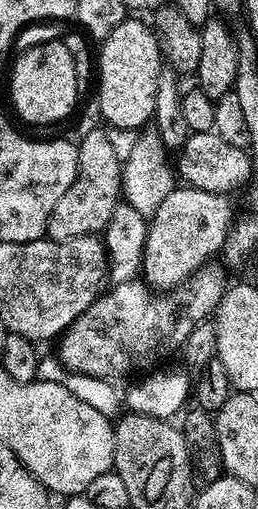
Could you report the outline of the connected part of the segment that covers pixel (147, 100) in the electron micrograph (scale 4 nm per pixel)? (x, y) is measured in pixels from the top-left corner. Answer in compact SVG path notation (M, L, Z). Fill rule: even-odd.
M126 18L114 26L114 30L110 30L108 37L99 45L100 112L104 115L103 123L109 129L140 130L155 117L162 57L155 31L145 21L144 24L140 20Z

